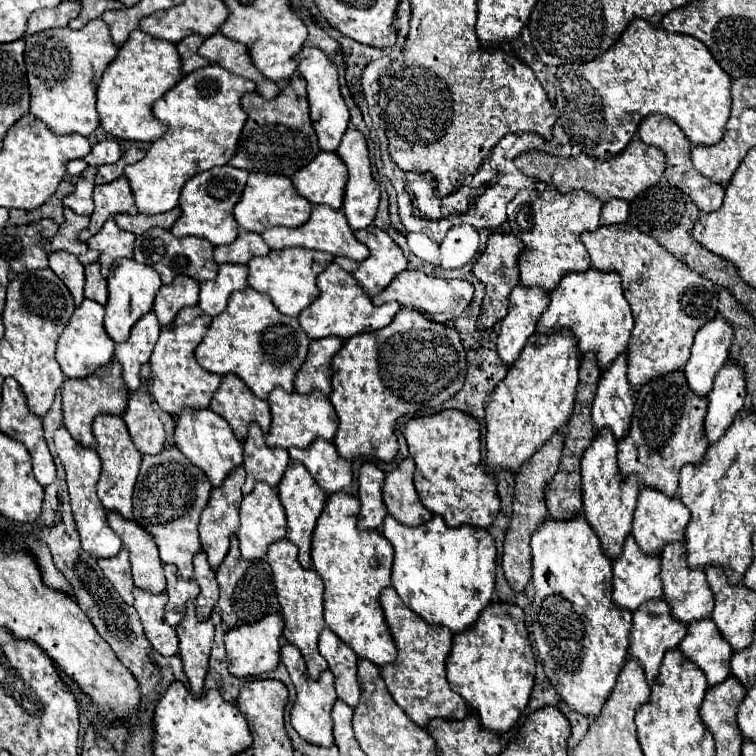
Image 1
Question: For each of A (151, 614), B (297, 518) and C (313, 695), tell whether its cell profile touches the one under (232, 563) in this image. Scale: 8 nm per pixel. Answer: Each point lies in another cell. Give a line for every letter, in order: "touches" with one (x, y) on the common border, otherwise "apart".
A: apart
B: apart
C: apart

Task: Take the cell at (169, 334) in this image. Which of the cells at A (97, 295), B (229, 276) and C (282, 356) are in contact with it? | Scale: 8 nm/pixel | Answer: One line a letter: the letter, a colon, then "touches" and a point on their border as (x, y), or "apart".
A: apart
B: touches (204, 311)
C: touches (196, 359)

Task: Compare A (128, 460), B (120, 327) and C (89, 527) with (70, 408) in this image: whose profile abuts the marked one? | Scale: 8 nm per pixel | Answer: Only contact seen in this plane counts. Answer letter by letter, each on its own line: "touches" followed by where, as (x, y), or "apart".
A: touches (92, 423)
B: apart
C: touches (76, 439)

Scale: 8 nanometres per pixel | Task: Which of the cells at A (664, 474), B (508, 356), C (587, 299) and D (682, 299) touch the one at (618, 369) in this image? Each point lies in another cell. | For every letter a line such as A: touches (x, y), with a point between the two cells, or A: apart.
A: touches (631, 415)
B: apart
C: touches (613, 360)
D: touches (627, 372)

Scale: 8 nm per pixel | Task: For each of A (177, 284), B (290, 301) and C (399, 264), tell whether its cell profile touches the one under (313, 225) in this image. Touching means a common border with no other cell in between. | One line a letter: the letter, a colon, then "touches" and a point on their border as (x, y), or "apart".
A: apart
B: touches (306, 248)
C: touches (362, 244)

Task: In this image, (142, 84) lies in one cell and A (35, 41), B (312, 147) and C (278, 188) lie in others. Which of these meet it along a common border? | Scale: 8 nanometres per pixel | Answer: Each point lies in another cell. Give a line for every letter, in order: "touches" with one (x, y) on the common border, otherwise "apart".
A: touches (97, 88)
B: apart
C: apart

